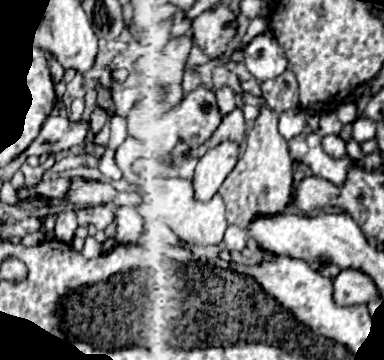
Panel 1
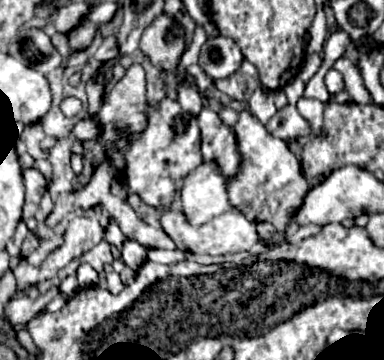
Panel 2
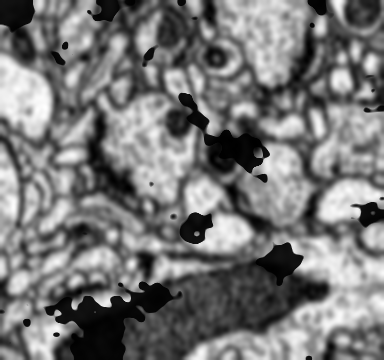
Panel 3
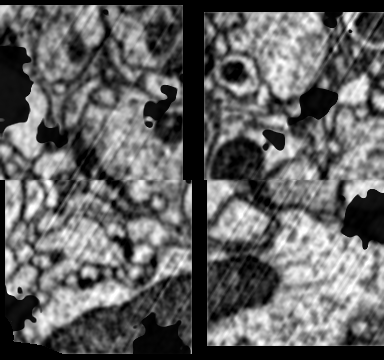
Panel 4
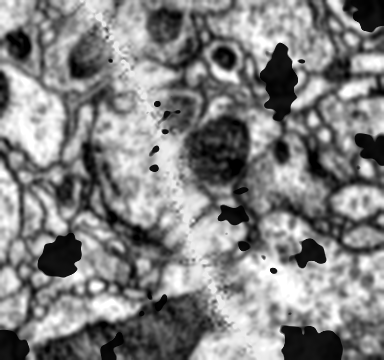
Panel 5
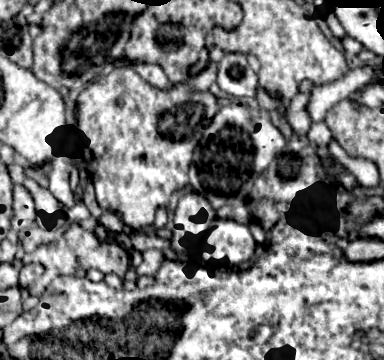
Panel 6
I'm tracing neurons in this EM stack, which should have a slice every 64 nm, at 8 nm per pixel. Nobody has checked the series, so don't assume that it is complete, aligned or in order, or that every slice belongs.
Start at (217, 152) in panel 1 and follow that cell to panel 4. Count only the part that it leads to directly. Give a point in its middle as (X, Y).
(212, 187)

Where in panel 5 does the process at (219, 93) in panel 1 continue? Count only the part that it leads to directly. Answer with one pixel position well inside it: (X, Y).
(158, 75)

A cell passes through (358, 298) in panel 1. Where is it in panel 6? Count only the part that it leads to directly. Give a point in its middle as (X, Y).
(365, 249)

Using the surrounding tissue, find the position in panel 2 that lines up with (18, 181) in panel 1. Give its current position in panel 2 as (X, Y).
(28, 248)

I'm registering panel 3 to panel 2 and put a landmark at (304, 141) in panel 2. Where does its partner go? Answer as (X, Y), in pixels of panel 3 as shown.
(307, 141)

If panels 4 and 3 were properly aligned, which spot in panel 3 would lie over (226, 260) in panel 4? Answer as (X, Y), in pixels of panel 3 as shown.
(212, 275)

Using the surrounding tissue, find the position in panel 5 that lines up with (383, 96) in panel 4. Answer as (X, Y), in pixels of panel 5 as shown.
(365, 75)

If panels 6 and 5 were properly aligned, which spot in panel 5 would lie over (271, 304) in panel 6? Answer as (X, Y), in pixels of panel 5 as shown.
(265, 296)

